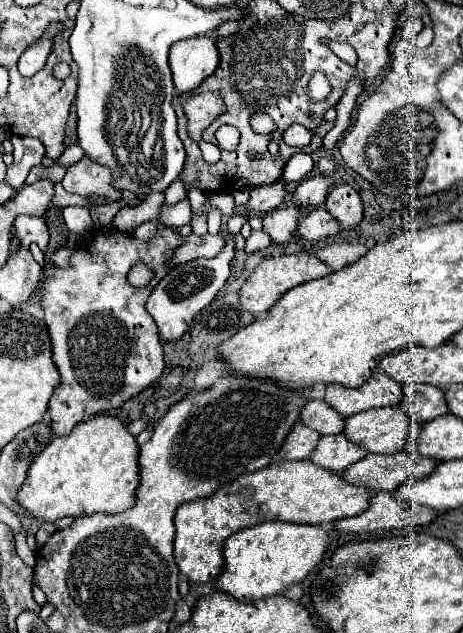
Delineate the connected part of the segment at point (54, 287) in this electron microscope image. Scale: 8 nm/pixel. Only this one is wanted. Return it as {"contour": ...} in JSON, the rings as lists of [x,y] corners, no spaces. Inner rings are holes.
{"contour":[[[159,228],[157,234],[143,242],[137,240],[131,232],[119,230],[91,230],[83,240],[81,248],[77,248],[71,256],[71,264],[67,268],[51,268],[49,276],[45,276],[37,288],[39,304],[45,310],[45,324],[51,336],[51,352],[53,362],[59,370],[61,382],[55,388],[49,400],[49,414],[51,414],[51,428],[57,436],[69,434],[81,420],[91,418],[93,414],[103,414],[107,410],[119,408],[129,398],[137,396],[143,388],[153,384],[165,364],[163,364],[163,346],[159,340],[157,324],[151,320],[151,314],[145,308],[147,296],[167,276],[171,264],[165,264],[173,256],[173,248],[183,244],[185,236],[181,236],[175,228]],[[143,260],[153,272],[155,278],[145,288],[133,288],[127,282],[127,272],[131,266]]]}

